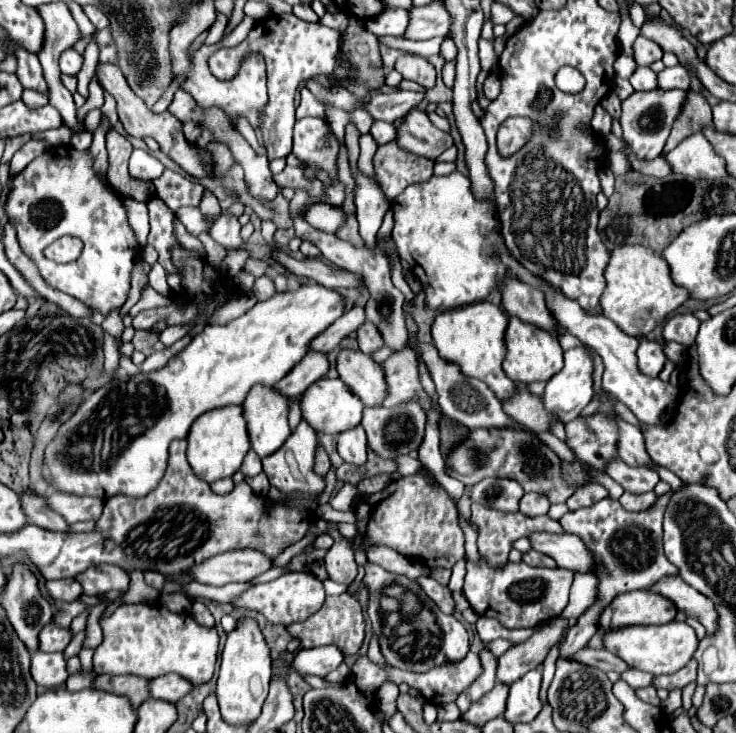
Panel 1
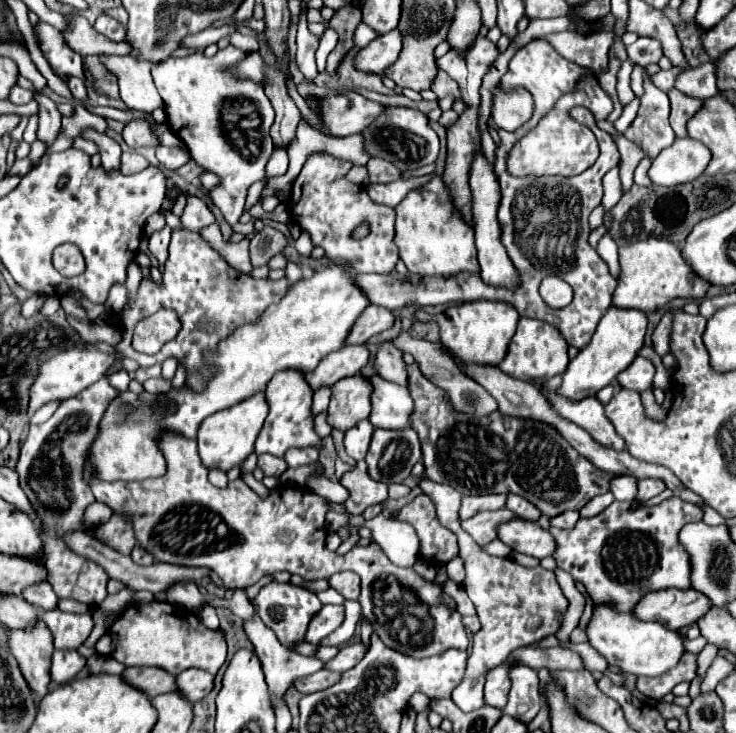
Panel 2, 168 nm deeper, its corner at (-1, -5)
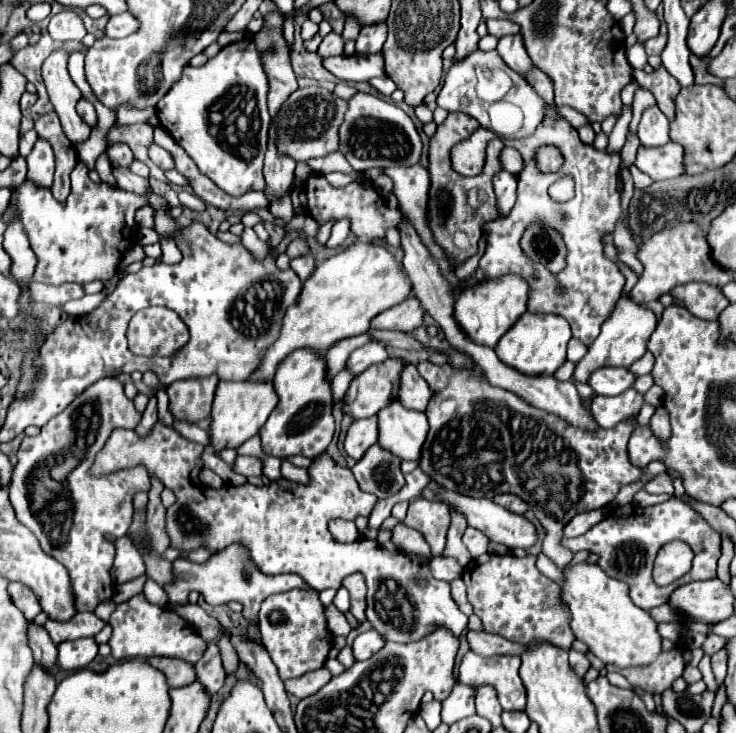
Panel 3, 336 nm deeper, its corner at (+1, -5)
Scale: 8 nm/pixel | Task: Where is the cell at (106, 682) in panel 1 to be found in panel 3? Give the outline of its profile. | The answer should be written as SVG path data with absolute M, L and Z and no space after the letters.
M149 658L147 662L165 674L167 684L171 688L189 686L189 684L195 682L195 668L193 668L193 664L177 662L175 658Z

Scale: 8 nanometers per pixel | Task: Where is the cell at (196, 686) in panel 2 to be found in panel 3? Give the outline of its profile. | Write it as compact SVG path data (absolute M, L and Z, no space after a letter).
M215 644L207 646L205 658L201 658L195 664L195 672L197 672L197 682L205 688L207 694L215 694L223 686L225 670L221 668L221 656Z

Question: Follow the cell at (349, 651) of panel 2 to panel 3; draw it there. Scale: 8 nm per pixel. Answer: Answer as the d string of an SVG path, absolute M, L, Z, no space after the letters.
M375 630L359 634L355 638L355 642L353 642L353 656L355 656L355 660L367 660L367 658L371 658L377 650L383 648L383 642L385 640Z

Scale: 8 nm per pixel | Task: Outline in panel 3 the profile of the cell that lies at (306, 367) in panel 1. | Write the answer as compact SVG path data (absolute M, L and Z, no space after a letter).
M369 342L357 350L351 352L345 368L351 372L351 374L361 374L363 370L367 370L369 366L373 364L379 364L387 360L387 352L385 352L385 346L381 342Z

